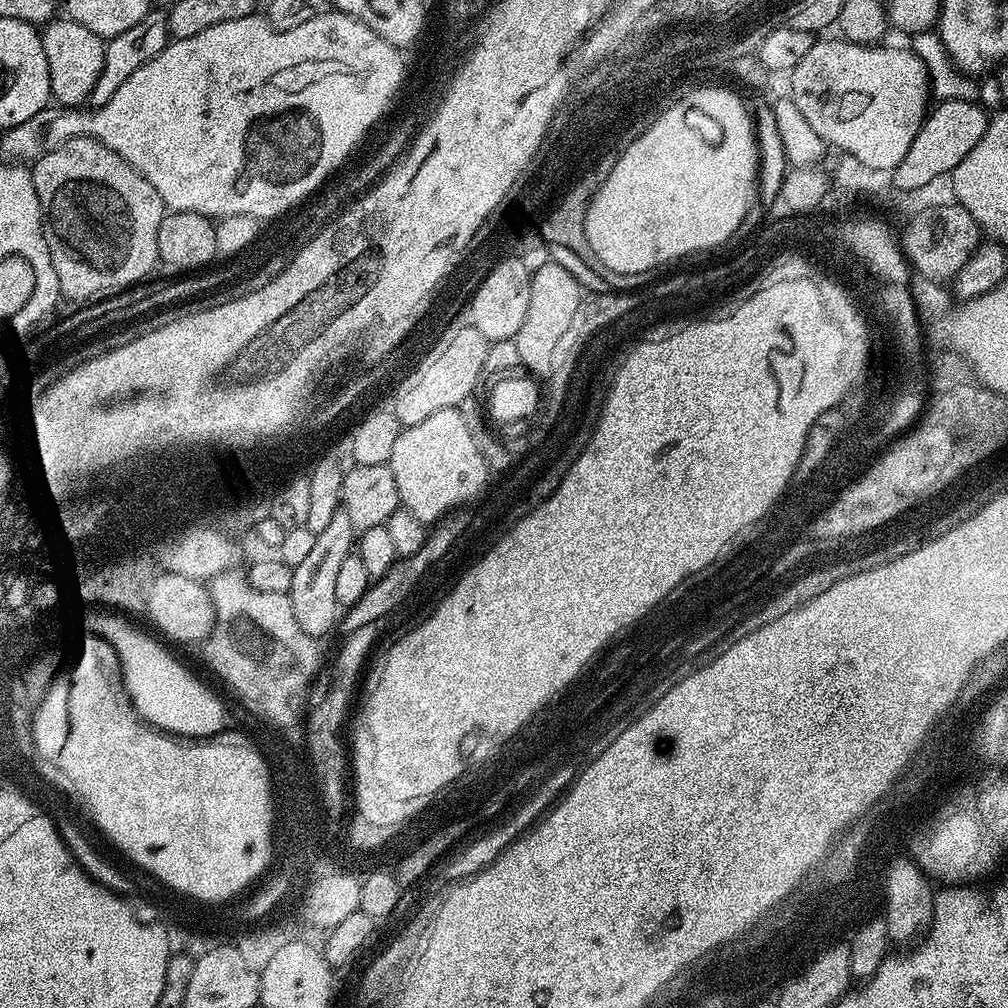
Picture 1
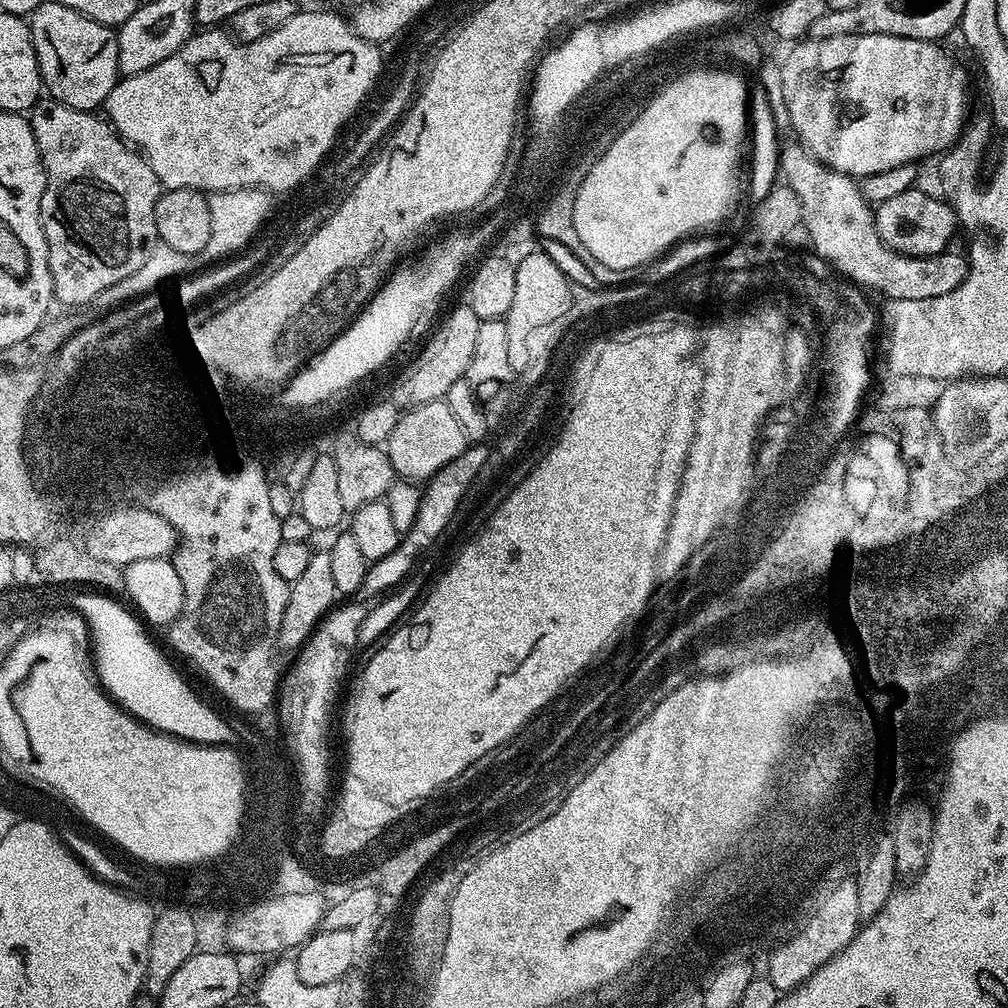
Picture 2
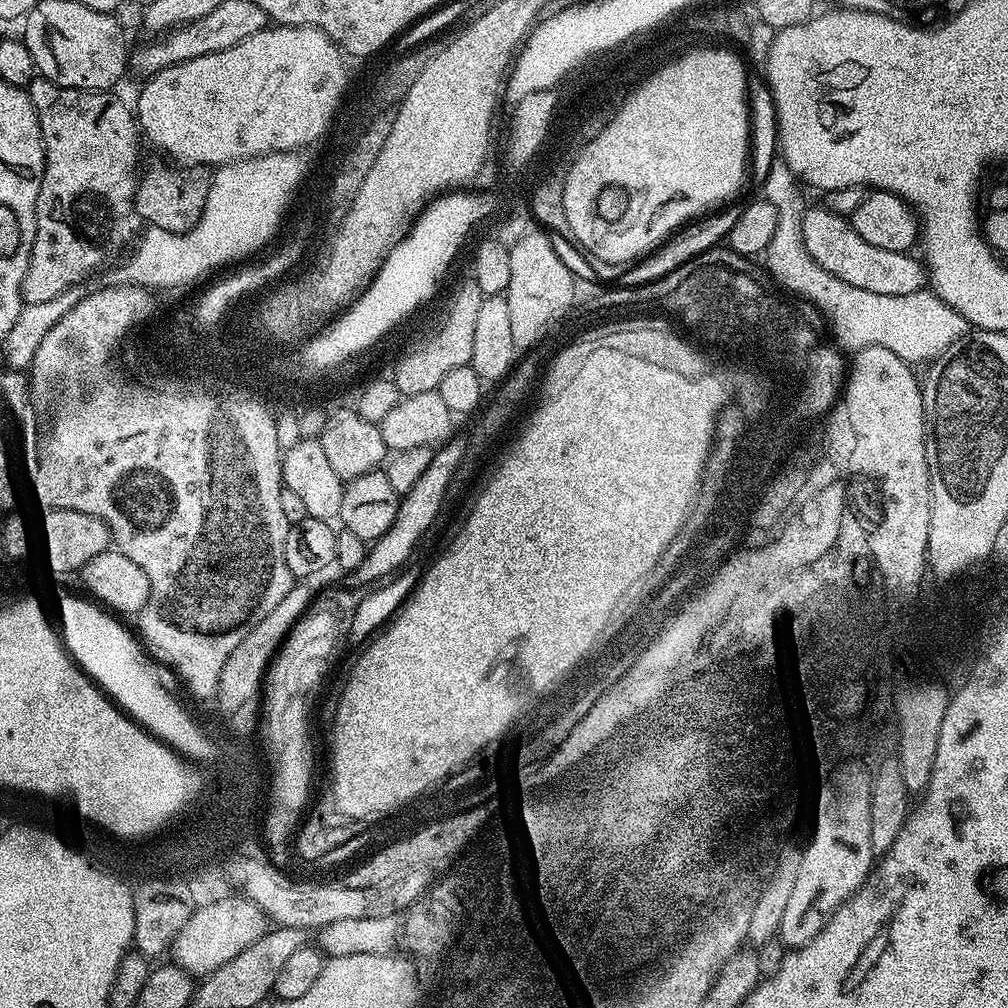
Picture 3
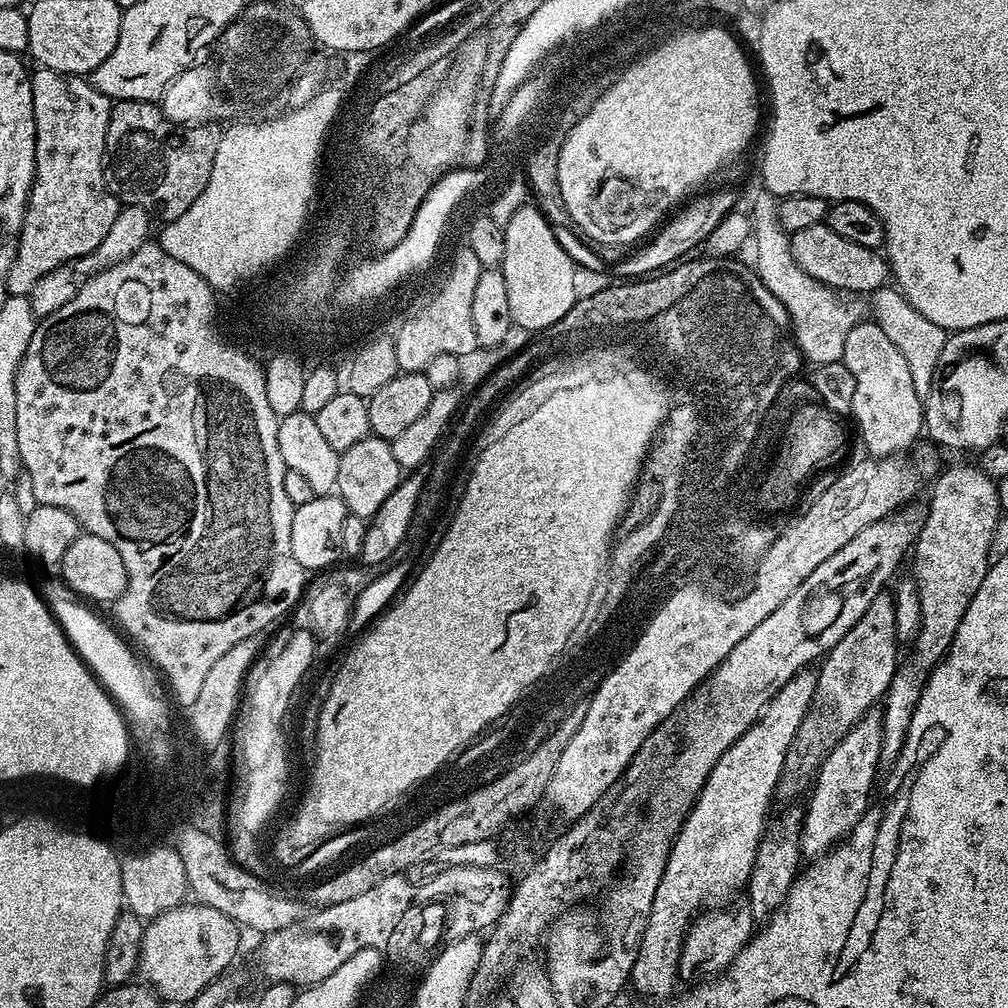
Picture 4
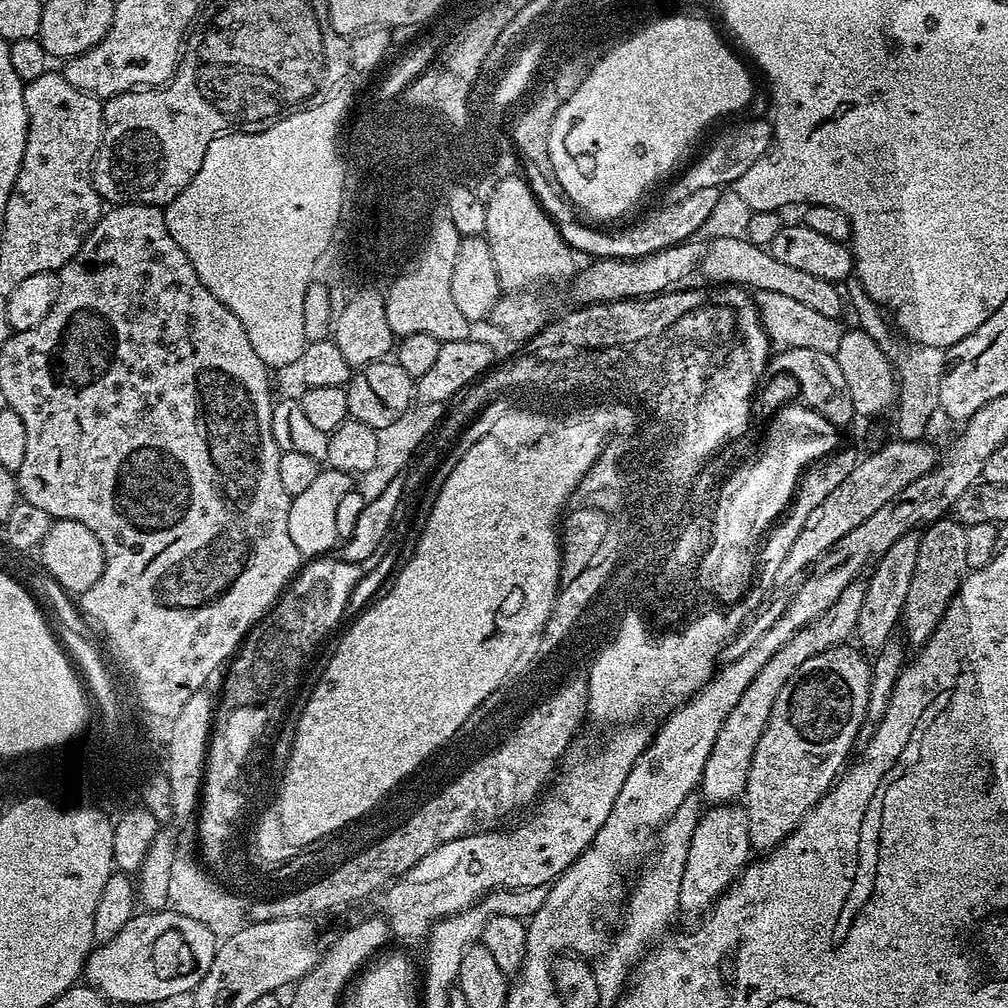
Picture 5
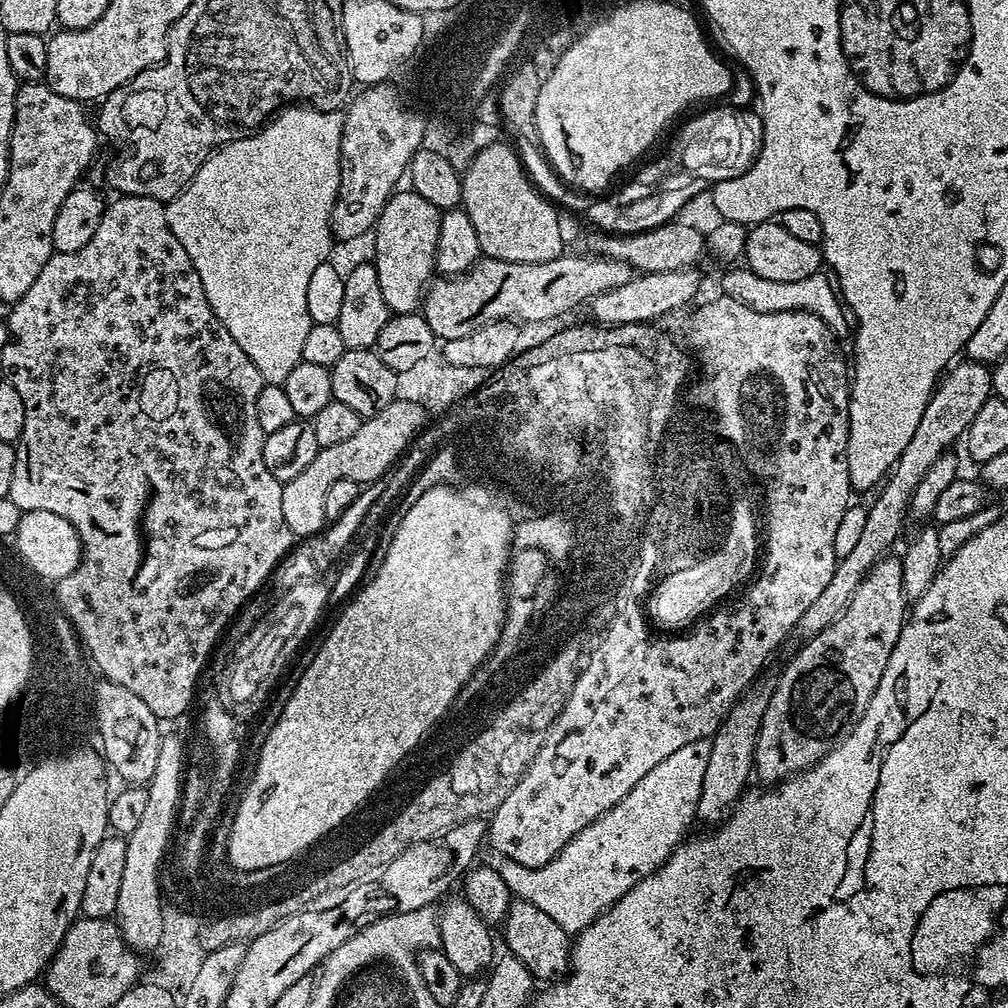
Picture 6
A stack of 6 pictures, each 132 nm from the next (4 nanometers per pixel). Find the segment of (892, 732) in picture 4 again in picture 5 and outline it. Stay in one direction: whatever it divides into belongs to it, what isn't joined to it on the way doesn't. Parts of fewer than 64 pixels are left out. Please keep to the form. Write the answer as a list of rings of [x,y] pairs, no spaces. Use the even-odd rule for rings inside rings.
[[[955,518],[933,520],[923,529],[918,546],[918,566],[914,566],[914,578],[910,578],[910,594],[906,594],[906,606],[902,613],[903,623],[908,623],[906,640],[909,645],[919,646],[938,626],[948,609],[948,603],[956,597],[961,582],[970,569],[966,562],[967,527]]]

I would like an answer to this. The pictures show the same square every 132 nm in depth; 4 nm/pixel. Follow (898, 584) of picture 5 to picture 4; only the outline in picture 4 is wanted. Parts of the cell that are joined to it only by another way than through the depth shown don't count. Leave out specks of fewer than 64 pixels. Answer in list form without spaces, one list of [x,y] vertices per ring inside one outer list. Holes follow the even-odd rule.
[[[885,590],[876,595],[870,606],[866,606],[866,614],[850,626],[842,642],[834,645],[823,657],[818,668],[812,706],[798,726],[792,751],[786,754],[778,785],[781,793],[800,792],[804,787],[805,791],[813,783],[820,763],[832,747],[868,713],[869,708],[877,707],[885,699],[892,675],[898,667],[896,646],[895,602],[893,593]]]

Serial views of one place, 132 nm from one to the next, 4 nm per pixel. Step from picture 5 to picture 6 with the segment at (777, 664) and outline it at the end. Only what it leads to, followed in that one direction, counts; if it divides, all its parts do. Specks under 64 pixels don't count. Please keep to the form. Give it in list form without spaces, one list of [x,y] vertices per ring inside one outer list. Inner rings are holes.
[[[965,359],[964,364],[956,362],[941,375],[936,391],[933,392],[926,410],[922,413],[922,419],[918,421],[918,430],[914,430],[914,438],[902,450],[902,454],[896,459],[894,470],[889,472],[883,481],[882,487],[875,493],[876,501],[868,508],[864,521],[860,524],[860,537],[852,544],[848,553],[839,557],[834,578],[822,590],[818,602],[810,605],[810,610],[798,618],[794,632],[800,638],[811,638],[826,630],[846,610],[854,590],[862,582],[862,578],[876,565],[876,561],[889,551],[888,548],[900,536],[904,528],[904,514],[909,513],[912,503],[912,495],[922,482],[926,470],[938,460],[941,453],[947,451],[956,439],[958,441],[965,435],[975,415],[983,408],[983,404],[993,395],[992,372],[989,365],[977,361]]]

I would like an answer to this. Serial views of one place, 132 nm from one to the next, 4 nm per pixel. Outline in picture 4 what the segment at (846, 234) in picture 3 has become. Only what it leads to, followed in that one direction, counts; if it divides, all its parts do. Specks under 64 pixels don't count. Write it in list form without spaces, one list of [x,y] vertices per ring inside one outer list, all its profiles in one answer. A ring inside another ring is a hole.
[[[827,224],[806,226],[806,230],[791,233],[794,262],[818,282],[841,294],[871,294],[887,285],[890,280],[890,265],[877,249],[858,246],[858,242],[849,242],[830,230]]]

